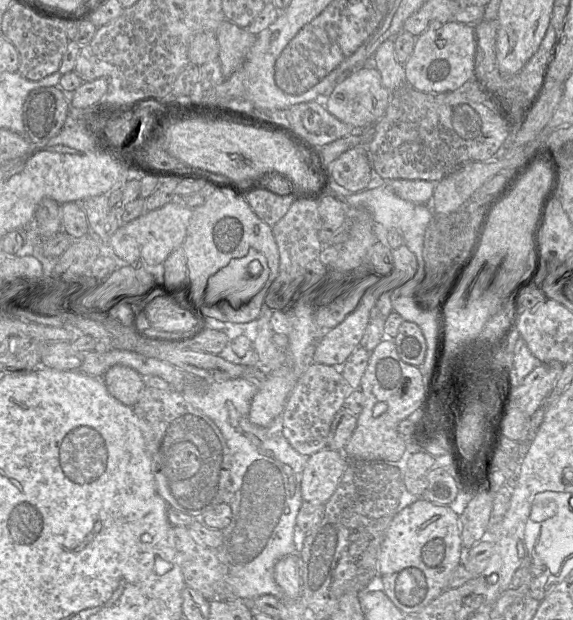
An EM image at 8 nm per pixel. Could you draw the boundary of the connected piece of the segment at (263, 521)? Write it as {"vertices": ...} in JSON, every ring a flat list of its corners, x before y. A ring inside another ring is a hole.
{"vertices":[[109,348,106,352,97,352,97,351,91,351,85,354,84,360,82,361,81,367,79,370,81,370,83,373,86,373,91,376,95,377,103,377,103,375,108,371,109,368,111,368,114,365,123,365,130,367,134,370,136,370,139,374,141,374,143,377,144,376,159,376,162,379,164,379,166,382,169,383,169,385,172,387,173,390,181,392,187,402,189,402,191,405,193,405,195,408,200,410,202,413,204,413,206,416,208,416,210,419,213,420,213,422,218,426,220,429,227,445,228,448,230,449,230,454,232,457,232,481,231,484,235,487,235,495,230,503,231,509,232,509,232,516,231,516,231,521,229,525,224,528,222,531,223,534,223,544,221,545,220,548,217,550,214,550,219,561,223,564,225,564,228,568,228,574,226,577,226,582,228,585,232,587,232,592,236,595,236,600,227,600,227,601,241,601,243,599,250,599,254,598,257,596,265,595,265,594,270,594,275,596,277,599,283,601,284,599,284,591,282,588,276,583,274,579,274,566,275,564,284,556,290,555,297,553,297,549,299,548,299,529,296,525,296,518,299,512,300,507,302,506,303,499,302,499,302,494,301,494,301,480,302,480,302,474,303,470,305,468,305,465,308,460,308,455,304,455,299,453,297,450,295,450,289,441,283,436,282,434,282,429,283,429,283,420,282,420,282,414,278,416,268,427,262,427,262,426,257,426,250,422,249,419,249,412,250,412,250,407,251,407,251,402,254,397,254,395,257,393,258,388,255,384,251,383,245,378,237,378,237,379,231,379,231,380,226,380,223,382,213,382,207,386,207,388,204,391,198,391,195,389,193,386,195,384,205,384,206,382,197,376,191,375,187,373,186,371,166,362,162,361,153,357,146,357,142,354,139,354,134,351,129,351,129,350,118,350,115,348],[255,444,260,444,263,448,267,449,266,454,262,454,259,452,258,448,256,447]]}

